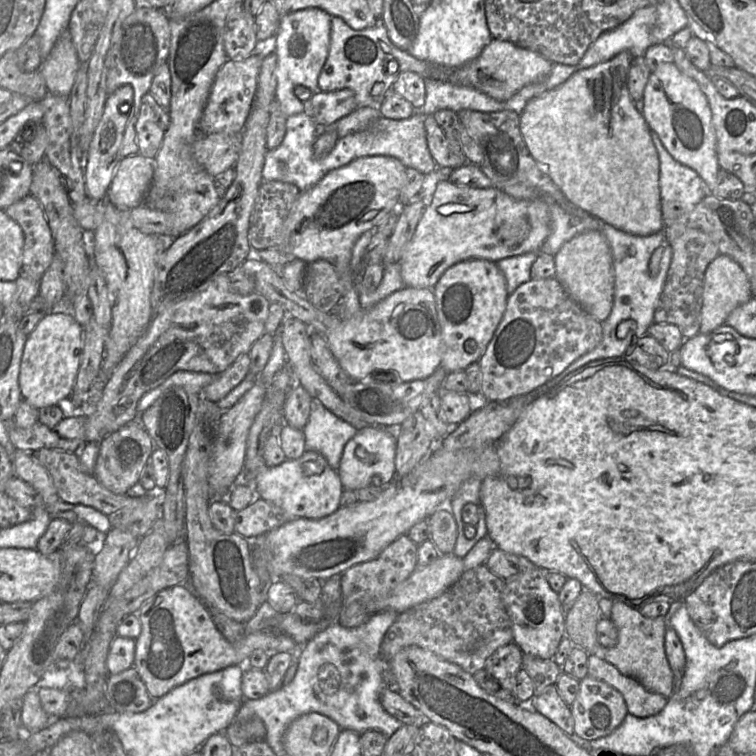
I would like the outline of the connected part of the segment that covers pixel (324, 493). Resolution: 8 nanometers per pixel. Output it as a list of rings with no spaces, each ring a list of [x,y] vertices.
[[[305,451],[298,459],[267,466],[256,476],[253,486],[258,498],[279,507],[291,519],[320,519],[334,513],[340,507],[344,491],[337,470],[331,468],[324,456],[316,451]]]

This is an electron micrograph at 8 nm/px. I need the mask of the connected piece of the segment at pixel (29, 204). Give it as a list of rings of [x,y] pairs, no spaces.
[[[31,193],[5,209],[23,230],[24,247],[20,276],[40,281],[55,255],[55,243],[45,210]]]

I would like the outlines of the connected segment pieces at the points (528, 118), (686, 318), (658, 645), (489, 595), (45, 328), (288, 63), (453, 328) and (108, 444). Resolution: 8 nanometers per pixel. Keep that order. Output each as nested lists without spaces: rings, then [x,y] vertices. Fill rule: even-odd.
[[[622,51],[606,62],[576,72],[560,86],[531,99],[520,114],[520,130],[539,168],[551,178],[571,203],[621,231],[636,236],[649,236],[663,230],[659,185],[660,163],[650,135],[650,128],[643,115],[636,110],[635,102],[629,94],[628,78],[633,58],[630,52]]]
[[[694,228],[686,229],[676,239],[667,241],[667,244],[671,247],[672,257],[654,312],[654,322],[675,325],[685,339],[690,339],[699,333],[705,272],[708,265],[719,255],[719,250],[707,234]]]
[[[614,601],[609,618],[617,628],[616,644],[602,650],[605,661],[615,666],[621,674],[639,681],[646,689],[669,698],[673,693],[673,672],[669,666],[664,639],[668,627],[666,618],[647,618],[639,609],[621,601]]]
[[[485,564],[465,570],[460,579],[441,595],[398,614],[381,642],[381,658],[388,663],[401,649],[417,646],[458,665],[474,676],[484,668],[487,659],[497,649],[513,643],[512,622],[502,601],[504,585],[505,581],[492,573]]]
[[[71,312],[46,313],[27,337],[20,364],[22,400],[40,410],[61,405],[71,396],[84,349],[84,327]]]
[[[305,8],[281,17],[271,46],[278,59],[276,103],[288,117],[304,111],[305,104],[294,93],[297,85],[308,88],[313,94],[321,92],[318,84],[327,60],[332,16],[319,8]]]
[[[465,260],[448,268],[433,288],[443,340],[442,368],[448,373],[465,371],[486,352],[506,310],[509,294],[497,263]]]
[[[137,414],[137,417],[132,421],[99,442],[99,454],[93,476],[115,494],[125,495],[133,485],[139,483],[144,468],[155,449],[141,420],[142,414]]]

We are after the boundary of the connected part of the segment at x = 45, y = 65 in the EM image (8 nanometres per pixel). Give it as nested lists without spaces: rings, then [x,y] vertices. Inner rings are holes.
[[[67,28],[60,34],[39,67],[48,92],[68,97],[79,66],[77,51]]]

